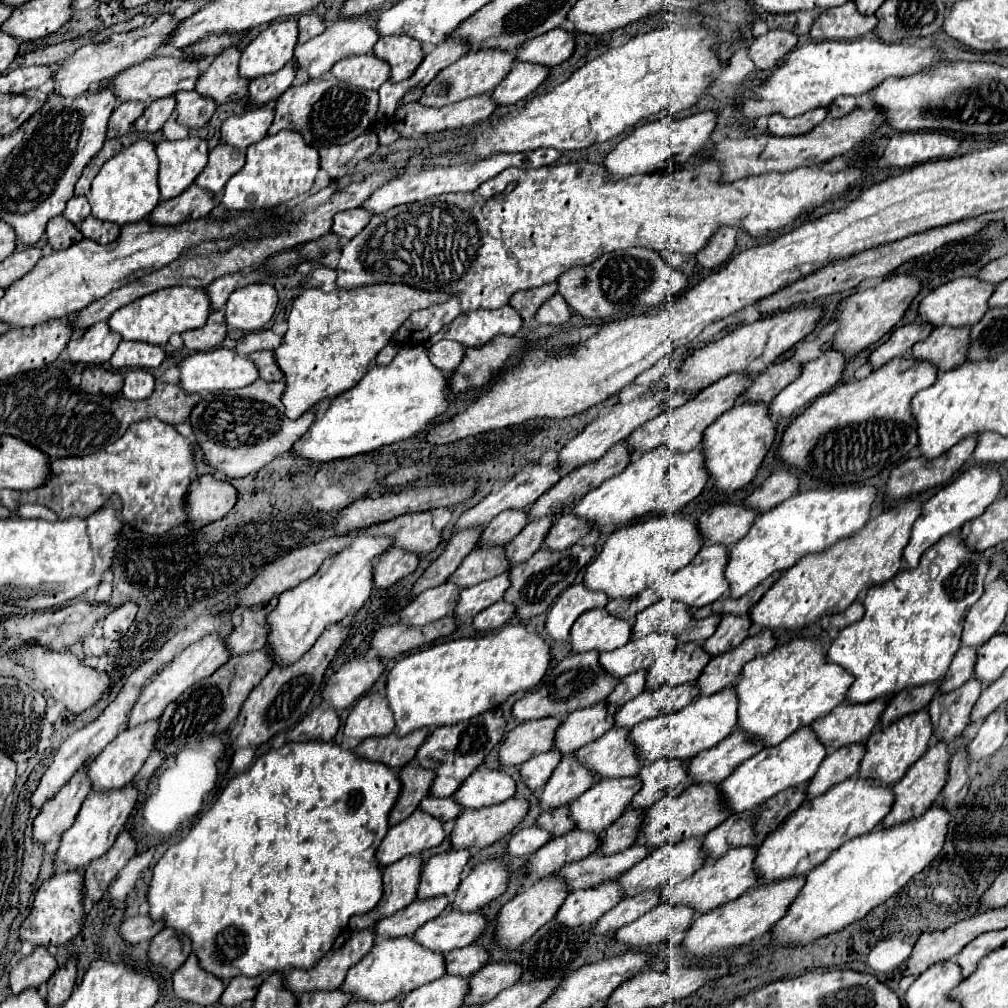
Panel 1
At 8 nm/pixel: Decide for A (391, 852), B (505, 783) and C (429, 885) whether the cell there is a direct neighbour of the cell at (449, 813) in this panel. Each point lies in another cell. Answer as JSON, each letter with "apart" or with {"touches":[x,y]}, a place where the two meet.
{"A":{"touches":[431,814]},"B":{"touches":[457,802]},"C":"apart"}

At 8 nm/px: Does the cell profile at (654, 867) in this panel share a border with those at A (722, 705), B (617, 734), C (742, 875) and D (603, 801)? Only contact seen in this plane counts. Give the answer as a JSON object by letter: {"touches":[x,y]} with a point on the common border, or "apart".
{"A":"apart","B":"apart","C":{"touches":[687,878]},"D":"apart"}

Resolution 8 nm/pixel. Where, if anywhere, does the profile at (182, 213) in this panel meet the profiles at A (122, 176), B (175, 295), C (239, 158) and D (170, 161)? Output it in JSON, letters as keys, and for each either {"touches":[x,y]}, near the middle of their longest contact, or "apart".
{"A":{"touches":[154,209]},"B":"apart","C":{"touches":[206,189]},"D":{"touches":[177,195]}}

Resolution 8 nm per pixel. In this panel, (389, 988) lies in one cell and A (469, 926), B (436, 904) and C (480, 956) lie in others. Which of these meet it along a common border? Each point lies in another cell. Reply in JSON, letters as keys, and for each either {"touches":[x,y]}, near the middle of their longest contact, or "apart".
{"A":{"touches":[427,947]},"B":{"touches":[395,936]},"C":{"touches":[444,964]}}

